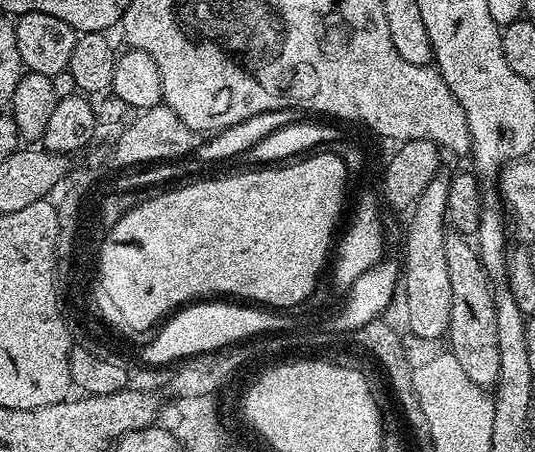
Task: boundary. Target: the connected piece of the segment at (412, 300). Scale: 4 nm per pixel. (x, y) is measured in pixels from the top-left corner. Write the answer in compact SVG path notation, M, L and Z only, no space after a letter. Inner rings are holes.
M438 174L436 179L423 189L417 203L408 212L407 222L403 227L403 291L405 287L405 315L409 318L409 327L421 339L437 339L446 334L451 321L451 280L447 274L447 249L445 248L445 232L447 230L447 195L449 193L450 176Z

